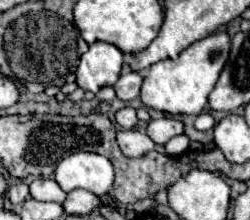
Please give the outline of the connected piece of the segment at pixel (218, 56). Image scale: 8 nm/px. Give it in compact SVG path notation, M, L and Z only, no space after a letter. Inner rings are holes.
M215 32L189 48L185 48L177 60L161 60L153 64L141 86L141 102L147 108L167 112L167 114L201 114L207 106L207 96L213 90L231 50L231 38L227 32Z

